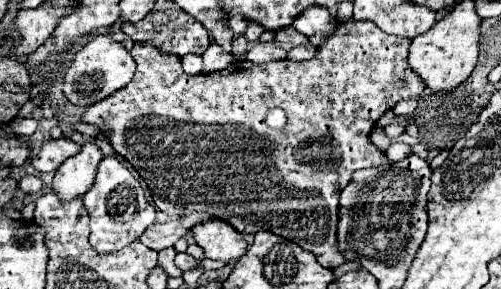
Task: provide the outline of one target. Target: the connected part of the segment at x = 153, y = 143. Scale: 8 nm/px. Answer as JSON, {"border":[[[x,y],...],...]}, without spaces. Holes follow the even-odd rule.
{"border":[[[349,20],[337,26],[337,32],[323,42],[323,46],[317,50],[317,56],[307,62],[293,62],[293,60],[277,60],[269,64],[253,64],[247,60],[233,62],[229,68],[213,72],[213,74],[197,74],[189,76],[181,68],[181,58],[177,54],[163,54],[159,52],[151,42],[139,42],[131,48],[131,56],[137,62],[137,70],[133,80],[121,88],[121,92],[115,92],[109,96],[109,100],[101,100],[101,104],[93,104],[93,108],[87,108],[83,114],[83,122],[95,124],[101,132],[105,132],[107,142],[113,146],[117,154],[121,154],[137,172],[139,176],[149,184],[149,190],[153,194],[153,200],[157,208],[163,214],[169,216],[183,216],[187,212],[207,212],[213,218],[219,218],[227,224],[231,224],[241,234],[257,234],[261,230],[269,230],[281,238],[287,238],[307,250],[321,250],[317,256],[317,262],[325,268],[337,268],[345,262],[343,252],[337,246],[337,210],[339,210],[339,194],[341,190],[351,182],[351,174],[361,168],[373,168],[373,166],[389,166],[393,164],[385,152],[381,152],[377,146],[371,144],[367,138],[375,122],[391,110],[399,100],[419,98],[423,92],[421,80],[417,80],[417,74],[407,64],[407,52],[409,52],[409,40],[403,40],[399,36],[391,36],[381,32],[375,24]],[[269,108],[281,108],[287,114],[287,124],[281,130],[271,130],[265,124],[265,116]]]}

